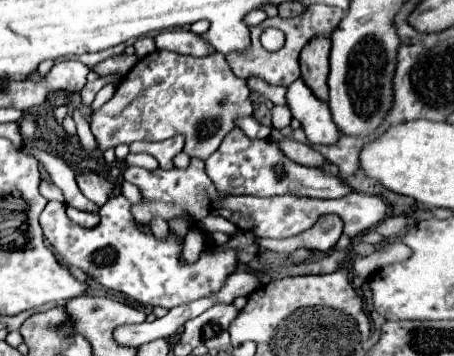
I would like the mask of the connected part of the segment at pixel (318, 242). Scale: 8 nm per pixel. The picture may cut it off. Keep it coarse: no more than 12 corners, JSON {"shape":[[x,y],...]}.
{"shape":[[325,214],[311,230],[285,239],[257,238],[261,249],[293,254],[299,248],[329,252],[343,220]]}

